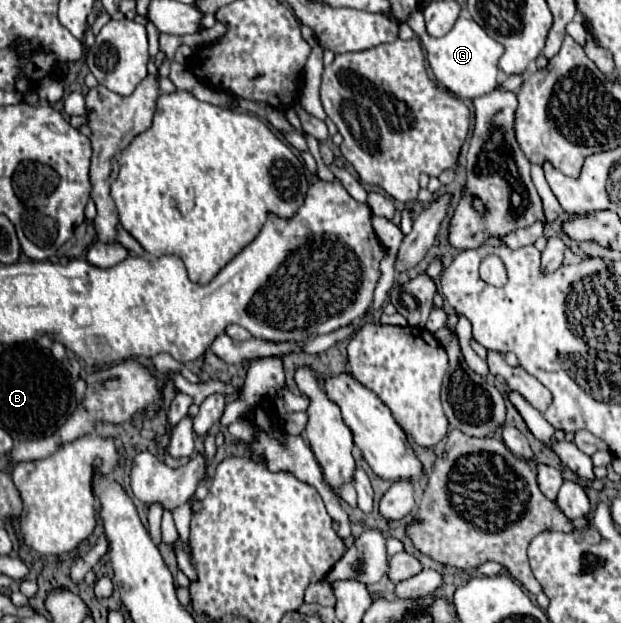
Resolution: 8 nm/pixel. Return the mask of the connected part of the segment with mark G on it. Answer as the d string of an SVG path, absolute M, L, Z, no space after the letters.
M459 17L454 28L442 38L430 38L428 34L420 36L422 48L426 50L428 64L440 84L444 84L458 98L478 98L488 94L498 84L498 60L502 56L502 44L490 38L484 28L480 28L471 17Z

